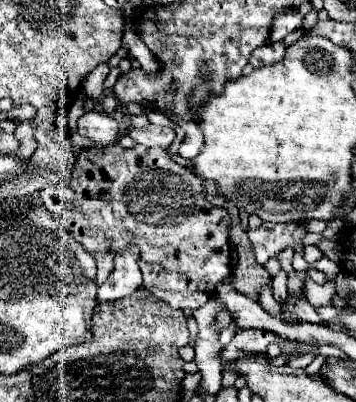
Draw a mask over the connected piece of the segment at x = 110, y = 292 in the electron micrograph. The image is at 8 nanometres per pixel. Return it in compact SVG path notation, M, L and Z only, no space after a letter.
M136 244L126 246L114 258L114 272L98 288L98 302L122 300L142 286L142 272L138 266L140 250Z

